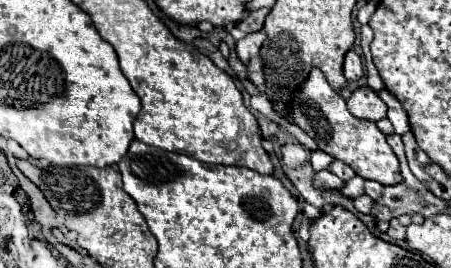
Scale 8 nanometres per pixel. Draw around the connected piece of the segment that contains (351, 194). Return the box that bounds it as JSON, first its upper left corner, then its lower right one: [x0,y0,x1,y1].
[339,176,365,198]

